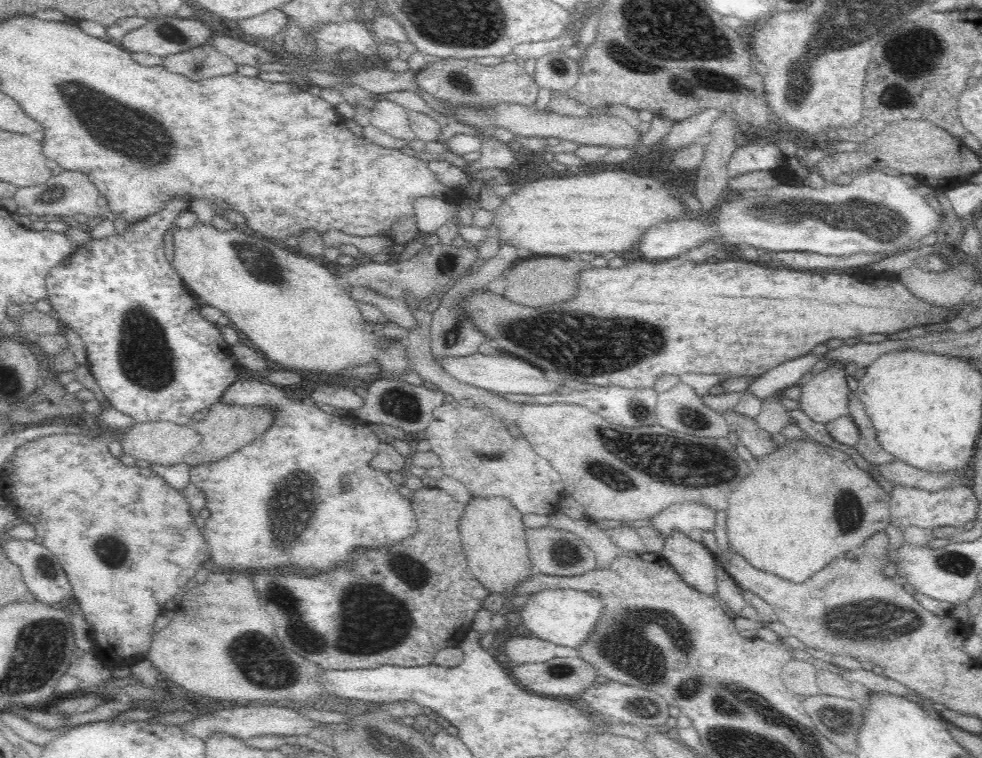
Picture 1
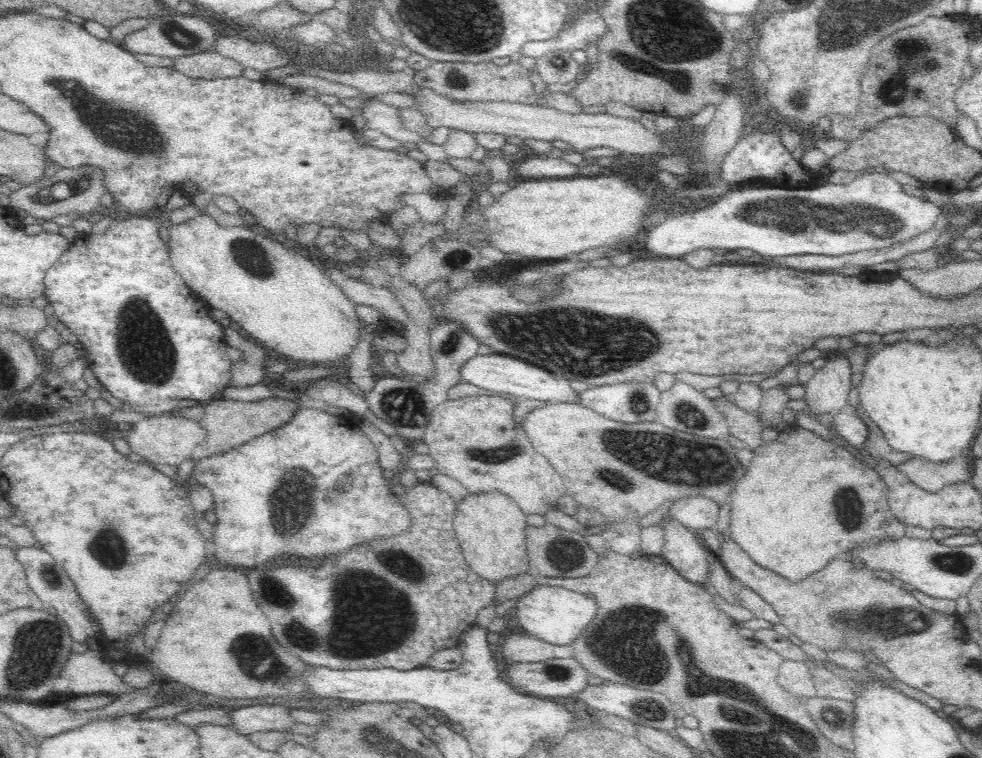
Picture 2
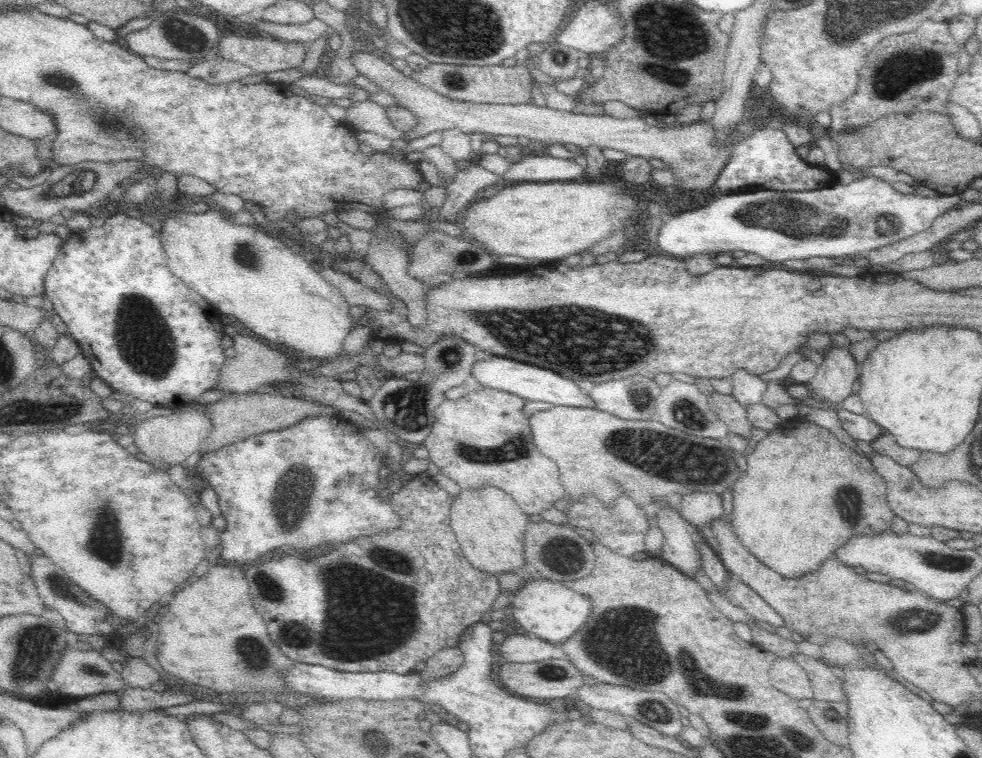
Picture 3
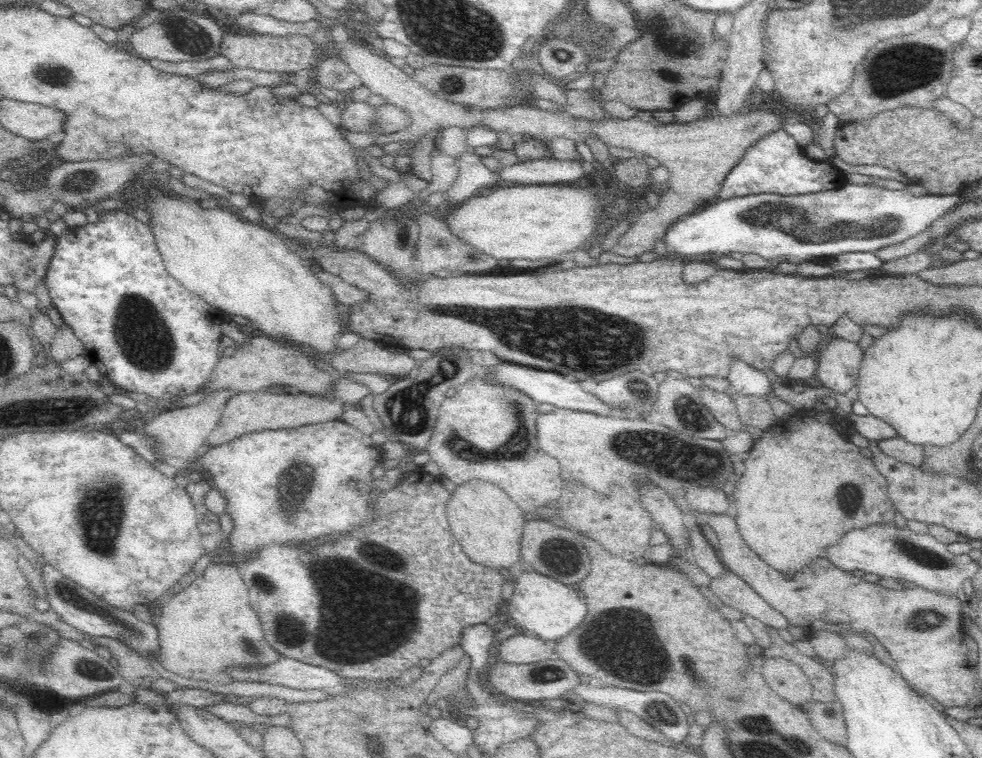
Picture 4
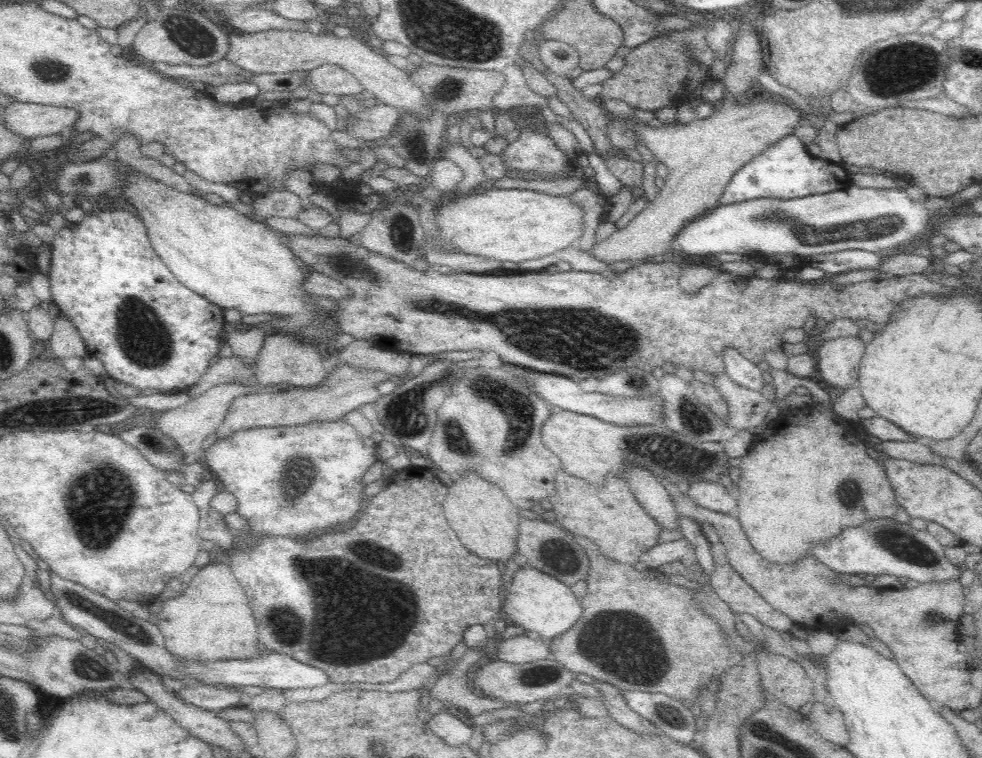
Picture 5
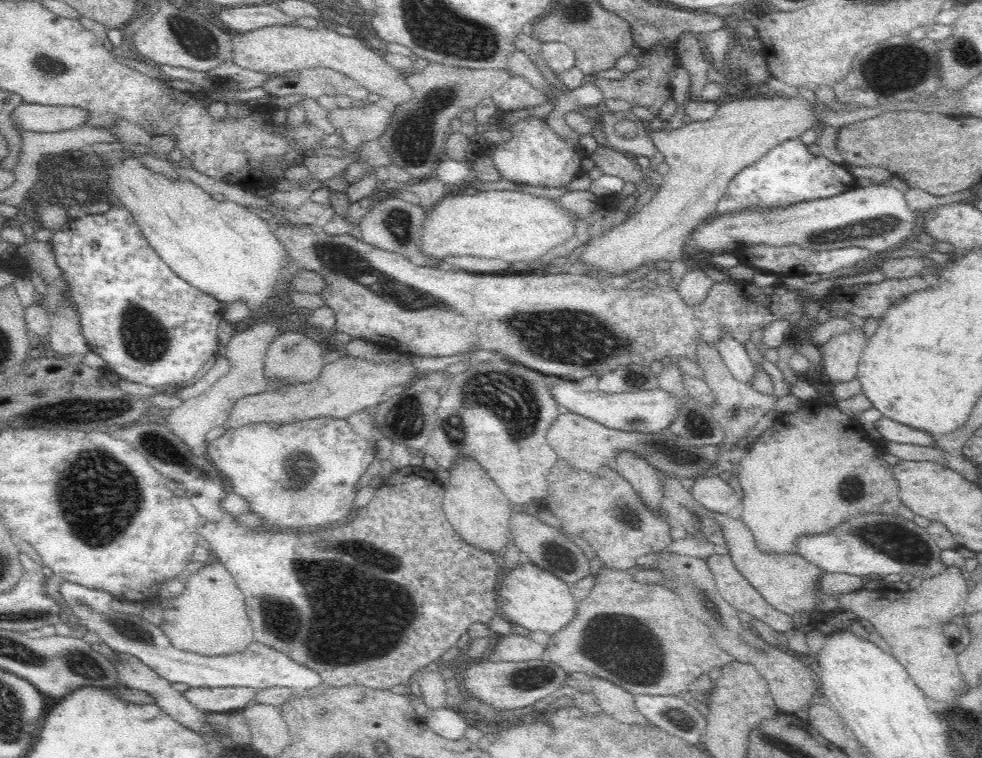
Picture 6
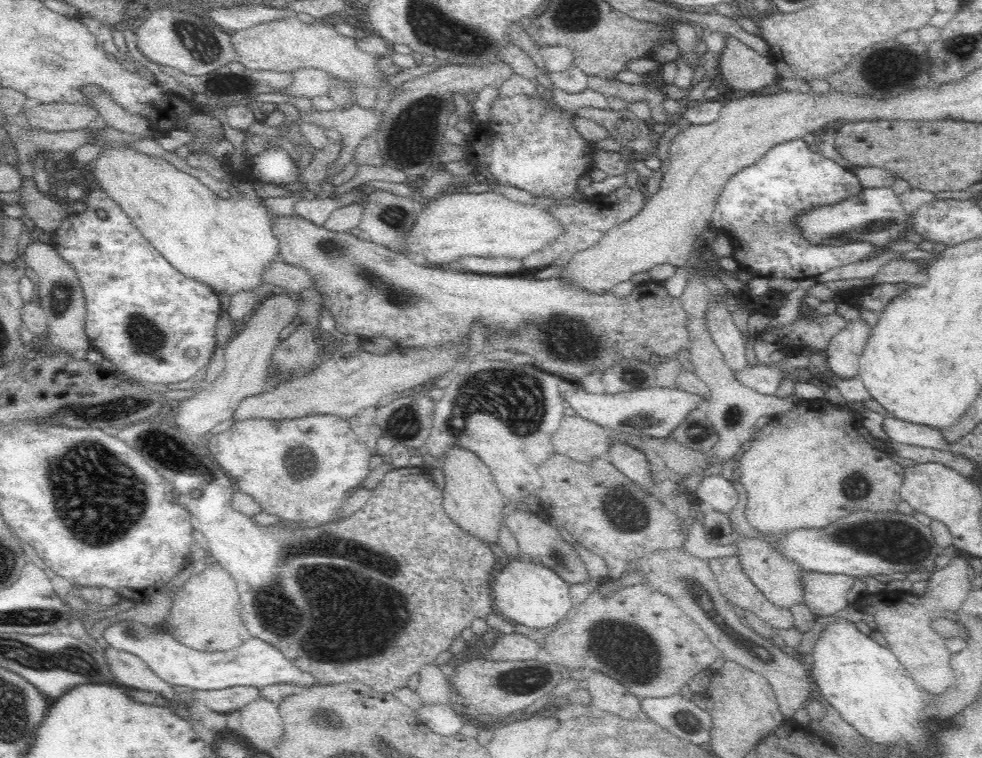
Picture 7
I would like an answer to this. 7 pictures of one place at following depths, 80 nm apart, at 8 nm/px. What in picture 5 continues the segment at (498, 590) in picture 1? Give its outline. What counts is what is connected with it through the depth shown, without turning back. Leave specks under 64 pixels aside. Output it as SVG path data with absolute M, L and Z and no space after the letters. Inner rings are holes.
M464 473L449 487L445 496L444 512L458 534L460 542L480 558L488 558L495 564L506 563L516 554L516 541L519 535L520 509L502 492L499 486L488 482L478 473Z

